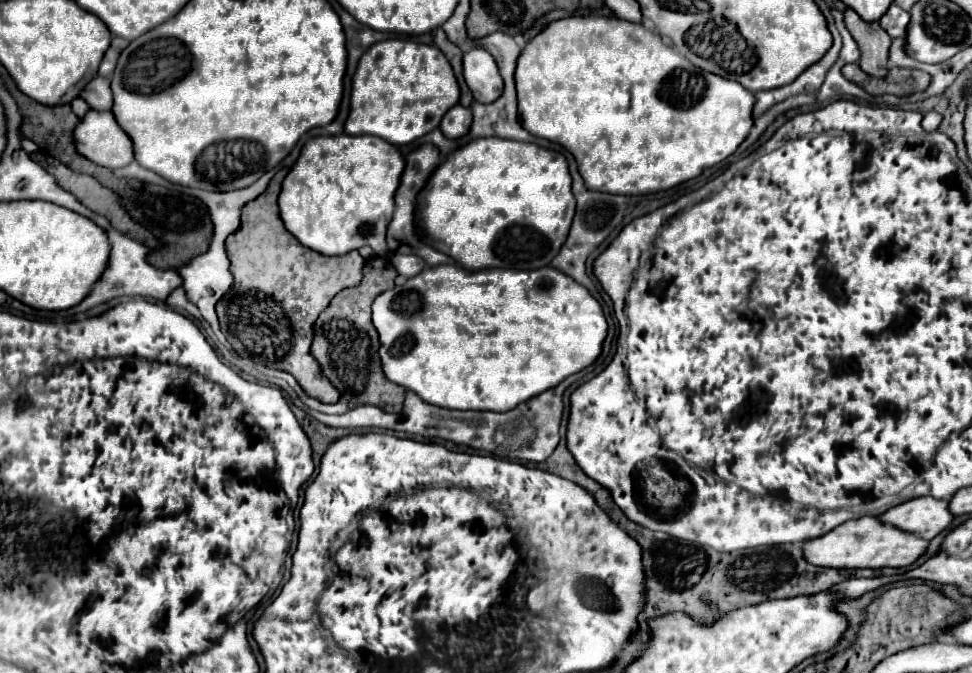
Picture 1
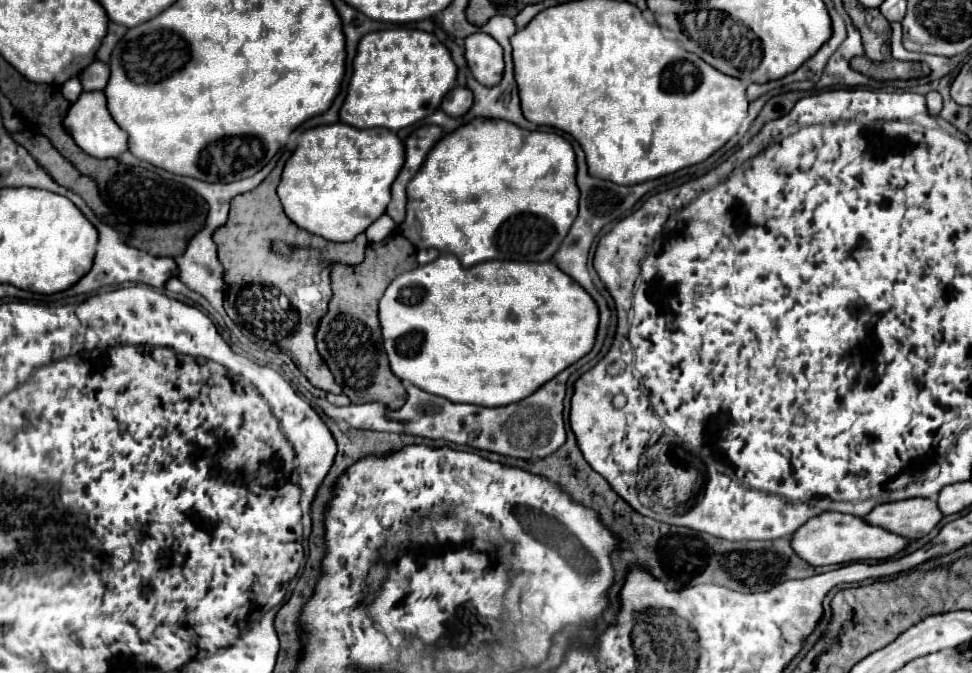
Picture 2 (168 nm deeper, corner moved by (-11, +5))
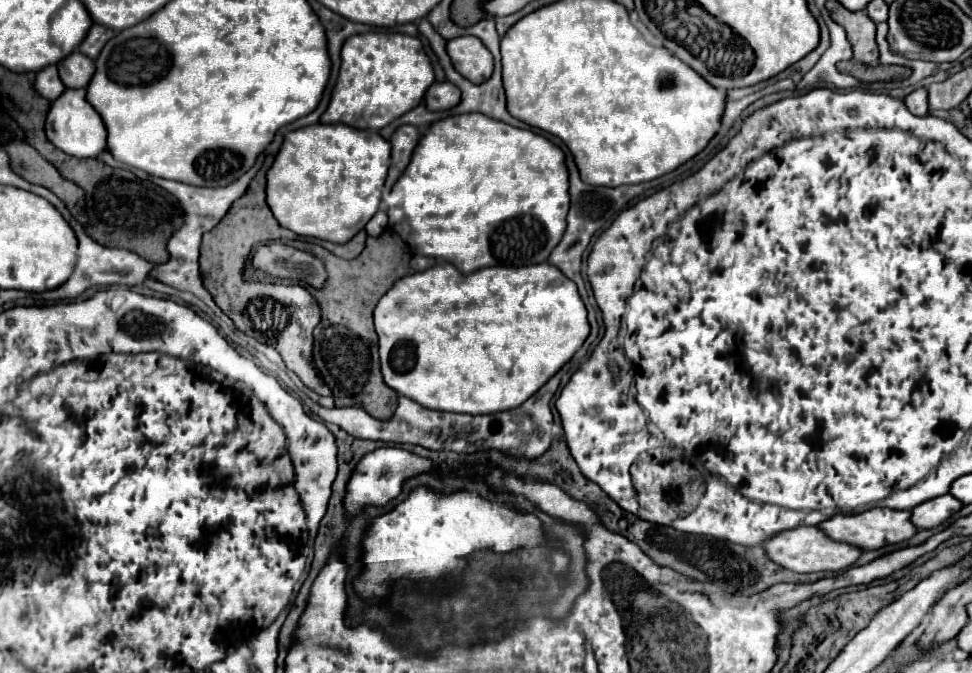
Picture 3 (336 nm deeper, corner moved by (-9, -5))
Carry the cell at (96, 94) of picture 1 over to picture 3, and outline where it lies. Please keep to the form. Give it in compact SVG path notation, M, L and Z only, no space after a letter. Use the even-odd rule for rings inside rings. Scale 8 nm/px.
M80 51L70 53L66 59L62 59L60 63L56 63L58 67L58 75L62 79L62 83L66 87L86 87L92 73L94 73L94 61L86 55L82 55Z

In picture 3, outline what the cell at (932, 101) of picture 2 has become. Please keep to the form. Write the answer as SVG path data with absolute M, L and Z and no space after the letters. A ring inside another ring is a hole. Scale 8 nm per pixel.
M924 87L912 91L910 95L906 95L904 105L914 113L914 115L926 115L928 113L928 93Z

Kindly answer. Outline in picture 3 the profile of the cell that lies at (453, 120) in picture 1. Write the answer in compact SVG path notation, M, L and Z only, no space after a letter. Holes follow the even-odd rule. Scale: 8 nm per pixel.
M444 81L444 83L434 83L426 95L424 95L424 105L430 111L442 111L442 109L450 109L458 103L460 99L460 91L454 83Z

